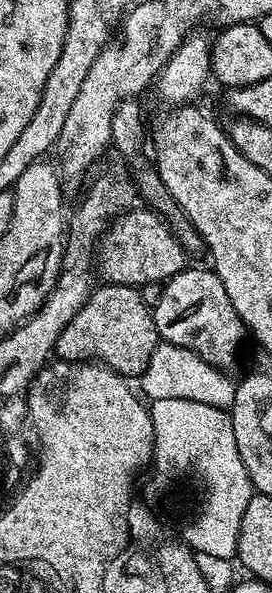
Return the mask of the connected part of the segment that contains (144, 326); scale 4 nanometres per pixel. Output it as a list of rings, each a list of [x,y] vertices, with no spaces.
[[[99,284],[90,297],[76,311],[72,323],[60,331],[54,353],[63,361],[91,360],[127,379],[141,378],[152,359],[152,351],[160,343],[154,310],[140,299],[138,289],[132,285]]]

